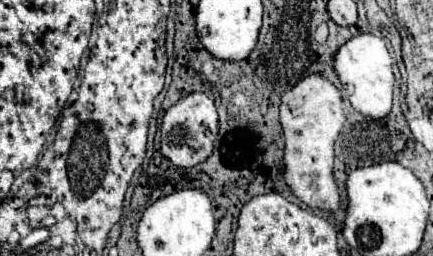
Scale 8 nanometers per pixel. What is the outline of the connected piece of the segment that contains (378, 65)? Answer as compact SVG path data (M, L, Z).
M360 33L352 37L348 43L344 43L338 49L334 57L334 69L356 111L372 119L382 119L390 113L392 91L394 91L394 73L392 73L392 57L382 37L376 37L372 33Z

